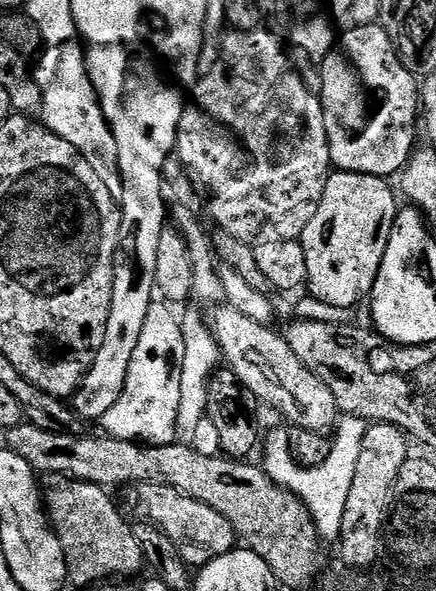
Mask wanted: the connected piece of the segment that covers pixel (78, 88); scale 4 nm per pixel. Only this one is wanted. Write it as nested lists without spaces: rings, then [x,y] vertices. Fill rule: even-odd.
[[[72,39],[59,46],[46,48],[43,53],[33,69],[40,89],[40,120],[49,131],[67,140],[80,154],[89,155],[89,152],[101,148],[105,141],[108,142],[111,132],[87,74],[84,46]]]

